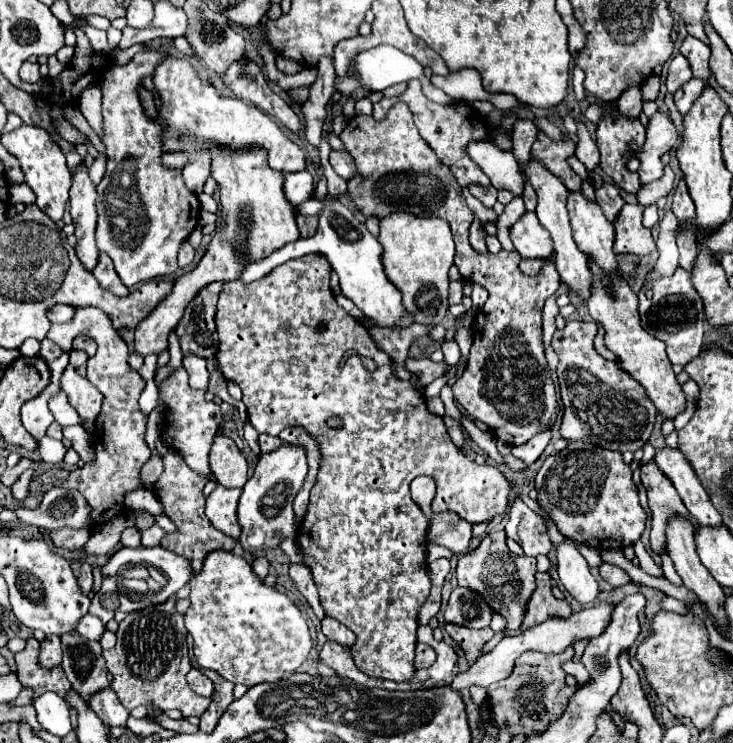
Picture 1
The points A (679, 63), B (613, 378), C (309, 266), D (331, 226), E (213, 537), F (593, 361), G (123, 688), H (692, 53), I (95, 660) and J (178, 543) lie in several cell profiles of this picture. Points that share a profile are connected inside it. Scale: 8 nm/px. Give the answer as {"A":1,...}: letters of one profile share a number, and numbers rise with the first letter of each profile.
{"A":1,"B":2,"C":3,"D":4,"E":5,"F":2,"G":6,"H":7,"I":8,"J":5}

